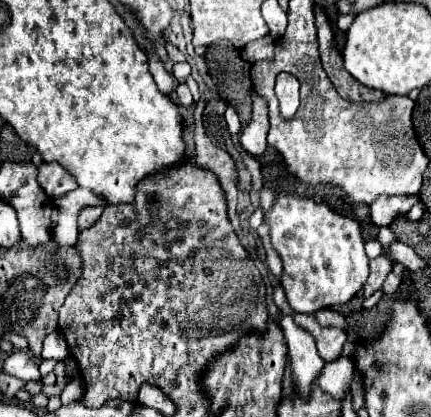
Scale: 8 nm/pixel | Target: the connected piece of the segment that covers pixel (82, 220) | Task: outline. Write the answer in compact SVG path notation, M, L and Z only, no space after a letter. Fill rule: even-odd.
M86 206L82 214L78 214L78 230L84 230L84 228L90 228L102 214L104 208L96 208L96 206Z

